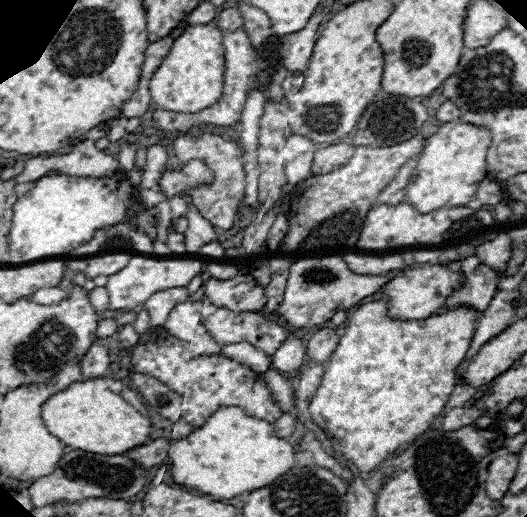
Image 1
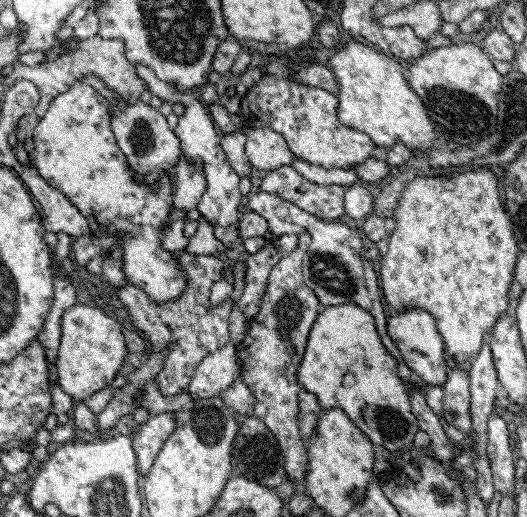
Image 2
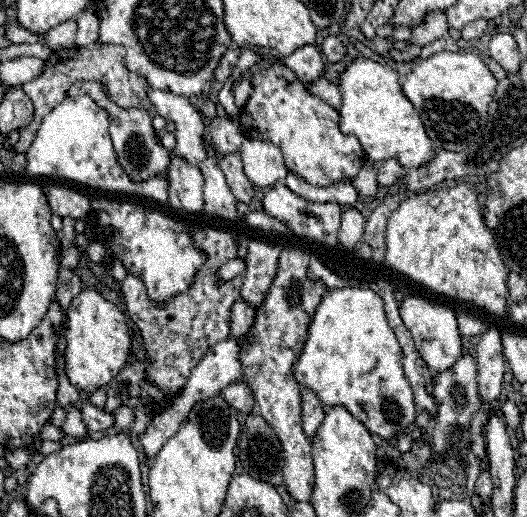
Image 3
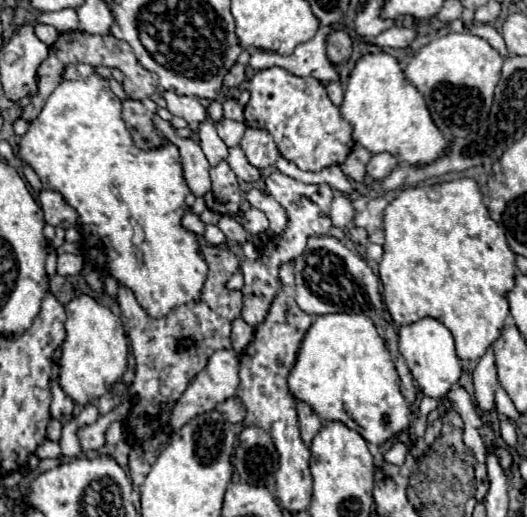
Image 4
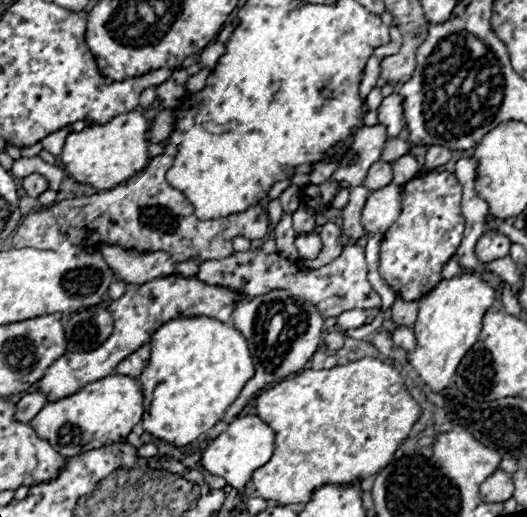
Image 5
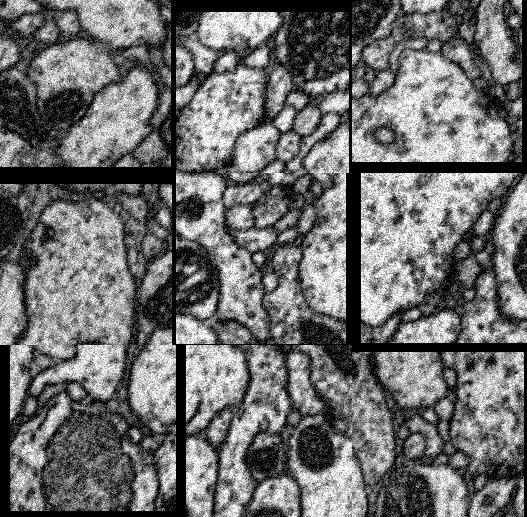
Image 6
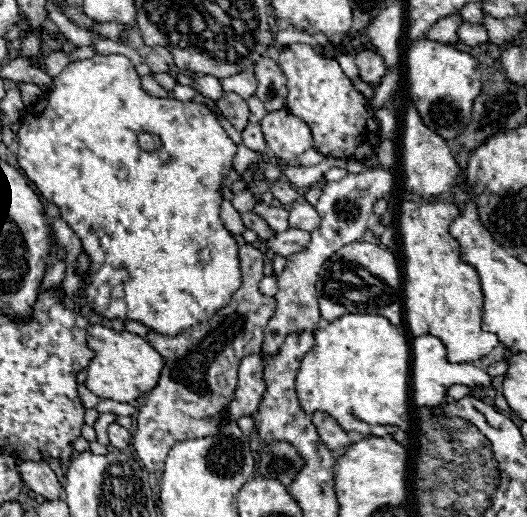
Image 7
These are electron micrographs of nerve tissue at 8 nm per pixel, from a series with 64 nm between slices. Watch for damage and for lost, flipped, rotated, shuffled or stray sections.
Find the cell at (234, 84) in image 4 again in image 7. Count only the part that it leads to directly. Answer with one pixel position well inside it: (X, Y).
(272, 91)

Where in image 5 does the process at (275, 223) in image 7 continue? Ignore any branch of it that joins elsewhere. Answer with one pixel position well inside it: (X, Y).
(302, 220)

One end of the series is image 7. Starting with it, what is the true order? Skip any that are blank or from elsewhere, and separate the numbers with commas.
7, 6, 5, 4, 3, 2, 1

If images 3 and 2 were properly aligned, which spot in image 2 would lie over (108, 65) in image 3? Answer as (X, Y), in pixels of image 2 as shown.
(111, 54)

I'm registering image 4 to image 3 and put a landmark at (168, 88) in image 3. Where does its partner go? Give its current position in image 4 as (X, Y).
(174, 90)

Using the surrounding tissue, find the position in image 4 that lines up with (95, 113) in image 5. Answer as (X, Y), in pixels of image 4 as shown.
(55, 346)

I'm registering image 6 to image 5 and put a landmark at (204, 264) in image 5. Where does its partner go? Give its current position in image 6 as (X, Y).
(271, 323)

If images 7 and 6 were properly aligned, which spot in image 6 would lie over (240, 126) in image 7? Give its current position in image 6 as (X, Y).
(299, 140)

